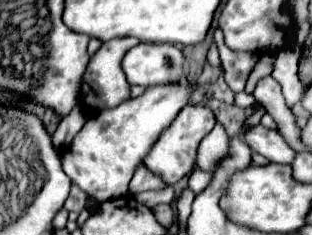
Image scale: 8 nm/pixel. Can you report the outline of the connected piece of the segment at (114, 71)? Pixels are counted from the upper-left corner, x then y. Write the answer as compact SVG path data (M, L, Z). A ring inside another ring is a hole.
M120 37L120 39L106 41L106 43L102 43L102 47L96 51L96 55L90 59L88 69L86 69L84 77L82 77L82 89L80 89L80 97L78 97L80 105L84 107L84 111L86 111L88 115L98 113L100 109L108 109L108 107L112 107L114 103L122 103L122 101L130 99L130 89L128 89L130 85L128 85L128 81L126 81L126 77L124 77L124 71L122 71L122 67L120 67L120 61L122 61L124 53L126 53L128 49L132 49L136 43L138 43L136 37Z

